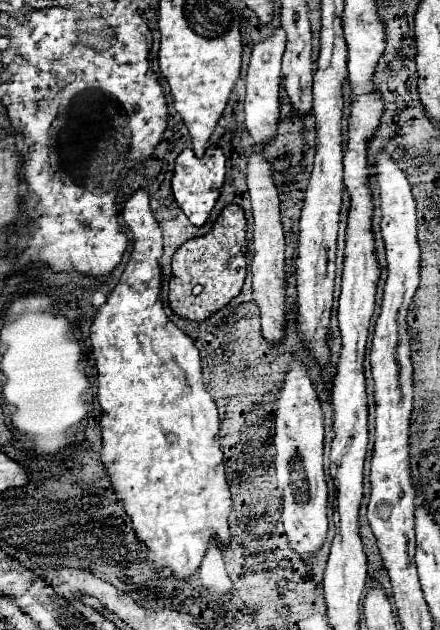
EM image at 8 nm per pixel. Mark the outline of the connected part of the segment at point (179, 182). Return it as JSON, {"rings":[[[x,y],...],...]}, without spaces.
{"rings":[[[209,147],[207,153],[197,159],[191,149],[185,149],[175,161],[175,175],[173,175],[173,195],[177,205],[189,217],[195,227],[203,227],[221,195],[221,187],[225,181],[225,155],[219,147]]]}

